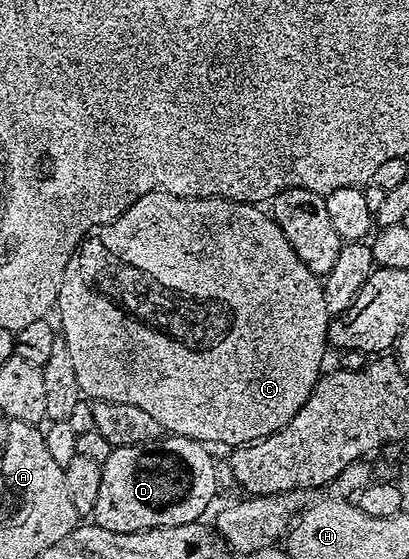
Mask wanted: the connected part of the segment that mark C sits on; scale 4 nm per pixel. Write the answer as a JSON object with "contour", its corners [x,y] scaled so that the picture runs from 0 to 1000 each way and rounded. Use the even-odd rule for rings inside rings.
{"contour":[[[367,345],[345,349],[345,356],[318,367],[289,392],[240,404],[203,426],[200,438],[159,478],[139,562],[154,612],[169,621],[169,642],[178,642],[178,664],[188,664],[188,685],[215,712],[340,728],[355,735],[355,742],[374,748],[391,769],[411,767],[411,776],[499,792],[528,789],[553,800],[636,789],[641,782],[697,766],[716,742],[736,735],[792,665],[790,637],[804,631],[804,562],[790,533],[790,504],[765,485],[756,485],[756,478],[746,478],[746,470],[736,470],[736,463],[726,463],[726,449],[707,442],[707,428],[697,428],[660,379],[643,376],[641,381],[633,374],[641,372],[623,363],[538,352],[435,352],[411,345]]]}

